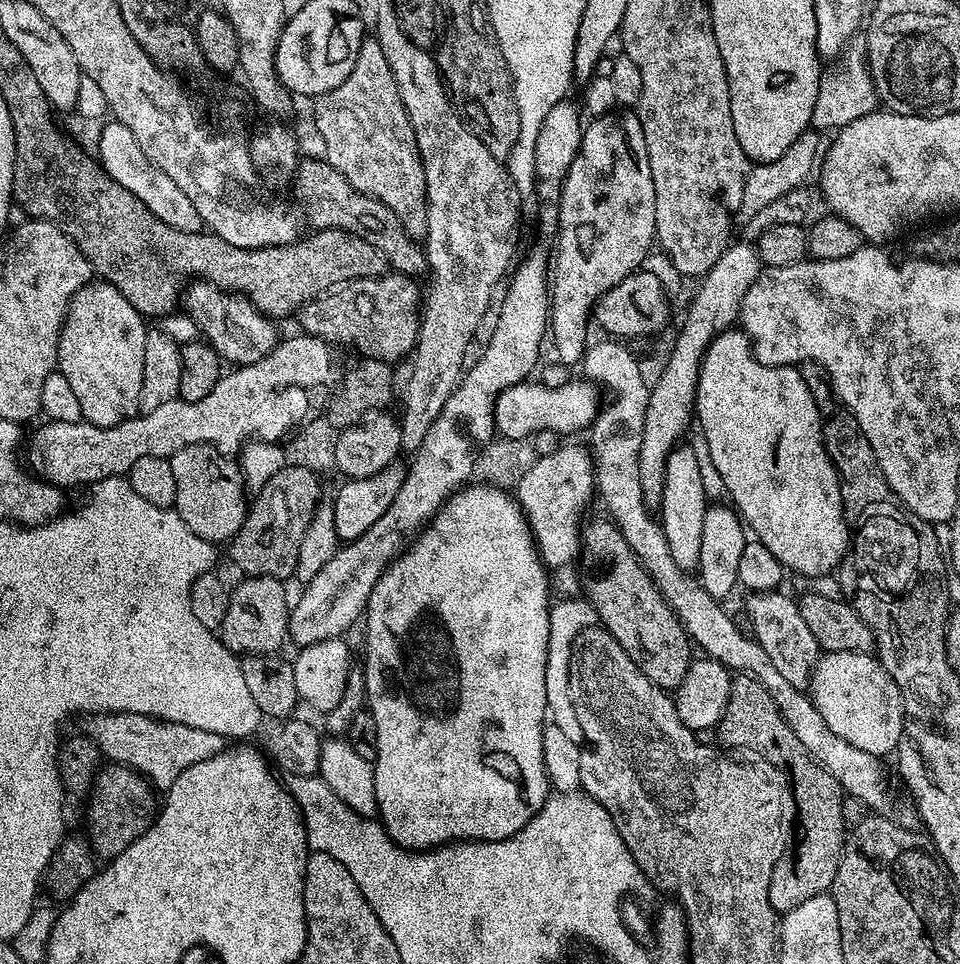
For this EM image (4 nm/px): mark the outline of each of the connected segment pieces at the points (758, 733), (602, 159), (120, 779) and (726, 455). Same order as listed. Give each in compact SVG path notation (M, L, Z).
M733 675L730 698L726 702L726 710L722 714L718 725L719 732L721 740L719 743L725 749L745 748L746 751L753 752L748 754L764 760L767 764L782 766L783 771L790 777L792 793L796 799L796 823L798 825L798 839L794 844L796 865L792 868L792 877L789 880L783 874L780 874L770 882L770 906L772 909L777 914L785 914L794 910L795 907L801 906L802 902L806 902L807 899L827 893L833 881L832 873L834 870L838 870L838 862L840 861L840 855L844 852L844 841L846 839L846 824L844 828L846 793L840 787L840 783L819 762L808 755L806 749L798 742L798 738L794 738L794 730L790 730L790 726L786 726L778 706L774 706L774 698L770 698L767 690L752 676Z
M620 110L615 114L607 116L597 116L587 121L580 138L580 149L570 162L570 170L564 179L564 185L560 191L560 223L558 231L554 237L554 275L550 280L550 344L556 347L555 359L567 366L579 365L584 359L586 349L589 347L588 324L590 328L590 317L593 315L596 304L622 278L626 278L630 273L637 271L643 265L645 257L653 251L654 241L656 240L656 219L654 218L654 178L650 174L650 158L646 154L646 142L642 134L640 117L632 110Z
M108 766L97 775L92 805L88 808L88 829L92 851L101 861L114 859L143 832L147 832L158 815L158 796L151 784L138 772L123 766Z
M740 330L720 332L710 342L710 346L704 352L700 360L700 373L698 374L698 390L696 391L695 419L698 421L699 431L706 438L706 446L710 446L710 459L714 462L718 474L724 479L724 491L731 507L738 513L741 521L750 529L751 535L778 558L778 562L789 573L797 572L800 576L824 576L827 572L835 573L848 551L850 533L848 524L844 521L844 499L840 493L840 479L836 468L830 462L824 445L824 433L822 431L822 414L818 406L814 406L814 398L810 398L810 390L806 390L806 382L802 382L802 374L799 367L785 366L775 368L758 362L752 354L752 341Z

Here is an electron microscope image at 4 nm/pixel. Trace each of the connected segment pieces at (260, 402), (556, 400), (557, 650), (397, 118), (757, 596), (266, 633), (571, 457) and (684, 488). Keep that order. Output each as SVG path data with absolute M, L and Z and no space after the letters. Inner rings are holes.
M299 335L281 339L274 351L258 362L225 371L218 386L198 402L177 398L166 402L166 406L158 406L158 410L131 416L118 426L105 428L83 419L78 422L48 420L28 444L27 467L39 479L69 490L79 484L91 486L111 476L124 476L138 458L171 458L186 446L211 444L224 456L236 456L254 437L261 443L279 443L291 429L292 432L306 420L303 392L290 389L328 386L341 375L328 342L317 336Z
M569 379L557 388L547 388L541 382L515 384L497 396L494 406L496 431L506 439L528 440L531 432L580 432L591 429L602 400L596 397L597 385L587 379Z
M562 598L549 607L550 612L550 642L547 650L546 666L546 700L547 715L549 721L561 729L572 740L575 745L584 744L585 734L582 733L582 726L579 725L579 719L575 713L573 698L570 697L570 674L569 658L571 649L575 645L577 637L592 625L596 626L598 622L596 611L592 604L584 598Z
M366 38L358 50L354 70L334 90L319 97L316 104L316 132L324 143L323 159L338 170L358 191L382 201L417 238L428 234L426 174L414 138L414 126L402 106L398 82L390 74L390 62L375 38Z
M780 590L751 593L747 597L746 619L752 624L752 636L762 646L762 650L766 650L770 662L774 662L774 667L782 673L782 678L786 678L790 686L804 690L809 687L812 667L820 659L822 650L802 619L799 603L782 593Z
M249 576L231 589L228 613L224 619L222 639L227 651L237 654L263 656L281 651L280 643L290 636L290 600L284 593L285 585L269 576Z
M568 444L537 457L514 486L517 503L527 518L537 552L547 569L569 567L579 557L584 525L581 516L595 492L595 461L591 451L580 444Z
M681 442L666 458L662 502L658 509L660 528L666 534L666 546L670 546L670 554L680 568L695 570L698 566L698 553L702 551L702 522L706 522L709 507L710 498L706 490L702 490L698 458L691 443Z

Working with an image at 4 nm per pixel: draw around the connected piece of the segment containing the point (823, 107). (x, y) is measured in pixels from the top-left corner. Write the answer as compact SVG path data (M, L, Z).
M857 34L843 54L831 65L832 68L823 73L818 86L818 99L814 101L814 114L811 127L816 130L845 128L850 122L862 118L866 114L877 111L878 97L872 75L868 69L868 38Z

